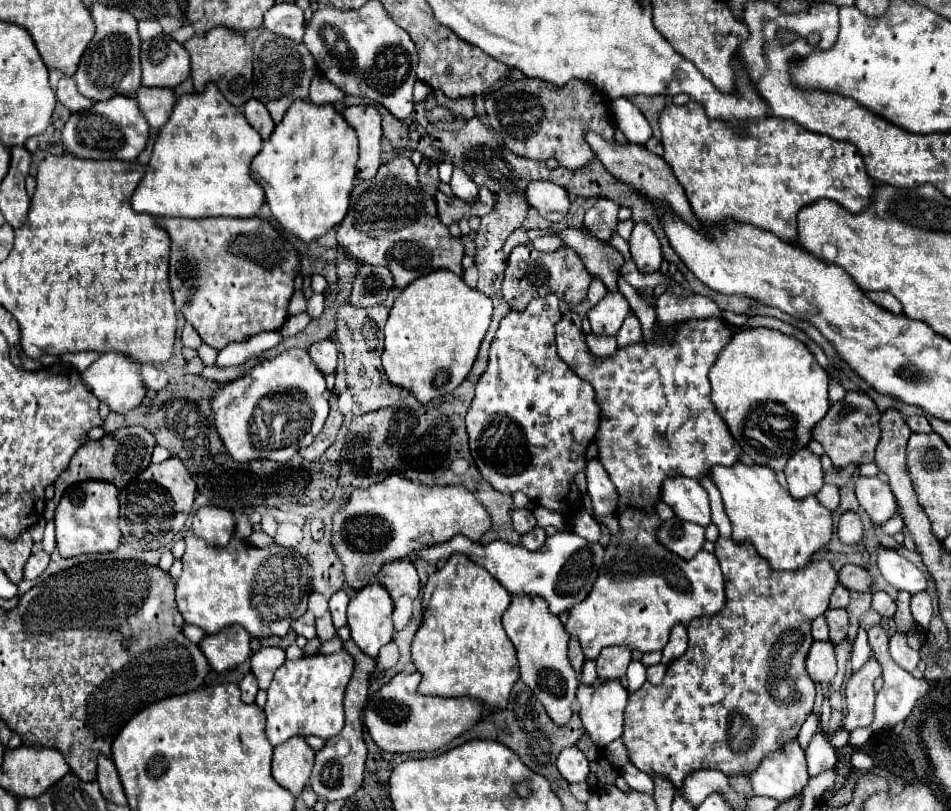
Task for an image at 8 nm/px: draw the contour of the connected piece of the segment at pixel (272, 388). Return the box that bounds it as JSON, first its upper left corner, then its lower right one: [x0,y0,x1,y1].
[210,348,328,462]

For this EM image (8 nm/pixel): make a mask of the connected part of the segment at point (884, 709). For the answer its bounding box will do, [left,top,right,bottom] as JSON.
[850,626,932,746]

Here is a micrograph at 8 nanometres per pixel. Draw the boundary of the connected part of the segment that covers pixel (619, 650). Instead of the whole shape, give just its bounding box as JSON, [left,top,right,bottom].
[596,646,632,680]

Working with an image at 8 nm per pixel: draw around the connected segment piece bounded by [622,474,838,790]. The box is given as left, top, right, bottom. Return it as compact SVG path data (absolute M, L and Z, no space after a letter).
M704 474L700 478L700 484L704 486L704 490L708 492L710 496L710 508L712 508L712 524L718 526L718 540L716 540L716 558L720 562L720 568L722 568L722 574L724 574L724 582L726 582L726 606L724 606L724 612L720 612L720 616L704 616L704 618L696 618L688 624L688 636L690 636L690 644L688 644L688 650L674 662L668 664L668 670L666 670L666 676L662 680L662 684L658 686L652 686L650 682L646 682L640 690L636 690L630 698L628 698L628 706L626 706L626 712L624 712L624 744L630 752L630 762L640 768L642 772L646 774L662 774L662 776L668 776L670 780L674 780L674 786L676 790L680 788L682 780L686 774L694 772L694 770L704 770L704 768L714 768L714 770L720 770L724 774L746 774L750 772L752 768L756 768L756 764L760 764L760 760L768 754L768 752L774 752L776 748L780 748L788 738L796 736L800 726L804 724L806 716L812 712L812 704L814 704L814 696L816 696L816 690L814 690L814 682L812 678L808 676L806 668L804 668L804 660L806 660L806 654L808 654L808 648L812 644L812 636L810 636L810 624L816 616L820 616L828 604L830 604L830 596L838 584L838 576L836 576L836 570L832 568L832 564L828 560L814 560L810 562L806 568L798 568L798 570L786 570L786 572L776 572L770 568L768 560L760 558L756 554L756 548L748 542L736 542L732 540L730 536L730 520L722 508L722 498L720 498L720 492L718 488L714 486L714 482L710 480L708 474Z

